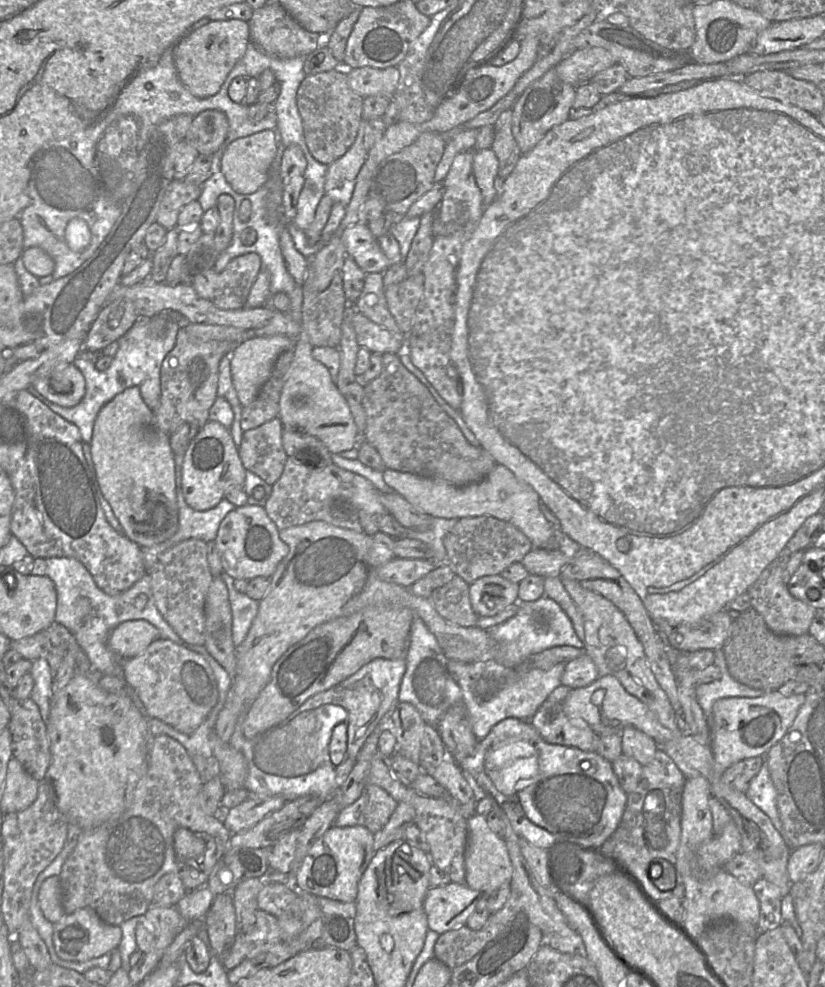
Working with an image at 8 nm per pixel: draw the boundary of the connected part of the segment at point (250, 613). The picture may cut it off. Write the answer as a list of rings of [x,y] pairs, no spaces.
[[[226,572],[220,577],[228,588],[229,601],[232,610],[232,637],[233,643],[238,648],[245,640],[249,629],[259,610],[259,601],[238,592],[234,587],[235,579]]]

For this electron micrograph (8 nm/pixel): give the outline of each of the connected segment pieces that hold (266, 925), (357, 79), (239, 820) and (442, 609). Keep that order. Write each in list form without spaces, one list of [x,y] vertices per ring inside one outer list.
[[[259,910],[256,923],[250,932],[237,932],[234,942],[221,958],[223,967],[231,970],[243,961],[266,952],[282,941],[278,918],[266,911]]]
[[[397,66],[381,69],[361,67],[346,70],[350,88],[363,98],[374,95],[392,97],[400,77]]]
[[[250,796],[238,806],[225,810],[221,819],[232,834],[244,832],[280,810],[286,802],[281,796]]]
[[[456,575],[449,583],[435,590],[429,600],[446,622],[464,628],[477,627],[479,616],[471,606],[469,584],[461,577]]]

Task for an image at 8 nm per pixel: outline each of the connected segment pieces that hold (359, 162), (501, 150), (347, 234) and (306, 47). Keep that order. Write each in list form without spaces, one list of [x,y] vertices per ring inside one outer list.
[[[362,118],[358,134],[352,146],[341,158],[328,167],[324,193],[333,203],[347,206],[351,201],[356,178],[368,157],[364,142],[365,128],[366,120]]]
[[[512,108],[501,113],[493,127],[494,141],[491,149],[499,162],[498,176],[505,180],[522,155],[512,132]]]
[[[358,223],[346,228],[341,233],[341,239],[347,255],[351,256],[366,274],[383,274],[392,265],[368,225]]]
[[[268,2],[263,7],[254,9],[252,17],[247,23],[250,43],[269,55],[294,58],[308,55],[326,44],[325,36],[305,29],[277,2]]]

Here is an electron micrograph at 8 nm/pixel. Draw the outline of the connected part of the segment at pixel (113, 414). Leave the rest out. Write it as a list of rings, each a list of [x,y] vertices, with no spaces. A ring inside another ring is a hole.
[[[126,388],[99,411],[89,444],[99,488],[123,527],[124,534],[140,547],[150,547],[168,540],[177,532],[179,525],[175,461],[170,435],[155,431],[152,422],[153,410],[145,404],[139,389]]]

